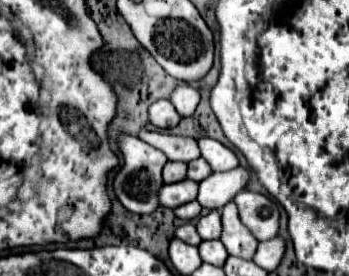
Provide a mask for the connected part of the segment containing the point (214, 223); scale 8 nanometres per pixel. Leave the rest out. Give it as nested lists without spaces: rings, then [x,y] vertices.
[[[210,211],[208,215],[200,217],[196,223],[196,231],[202,239],[218,239],[220,237],[220,211]]]

